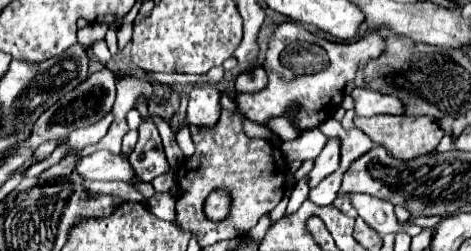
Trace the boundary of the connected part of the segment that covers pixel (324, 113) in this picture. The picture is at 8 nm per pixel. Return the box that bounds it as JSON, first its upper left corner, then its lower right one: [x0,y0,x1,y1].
[235,22,385,130]

